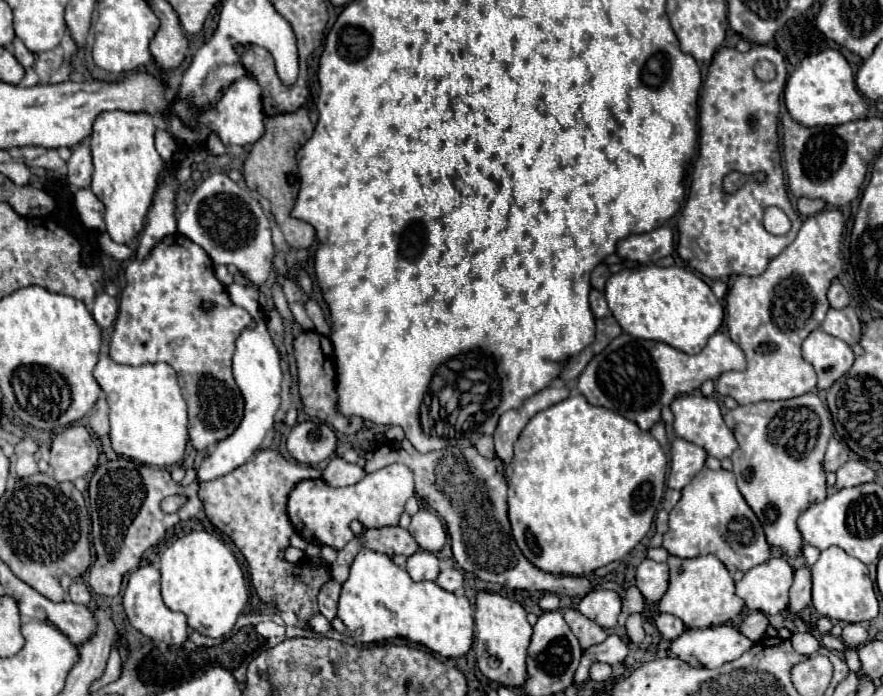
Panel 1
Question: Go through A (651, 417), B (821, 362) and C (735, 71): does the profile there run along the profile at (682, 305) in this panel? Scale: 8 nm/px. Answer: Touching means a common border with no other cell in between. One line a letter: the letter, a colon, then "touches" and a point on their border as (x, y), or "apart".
A: touches (671, 345)
B: apart
C: touches (692, 270)

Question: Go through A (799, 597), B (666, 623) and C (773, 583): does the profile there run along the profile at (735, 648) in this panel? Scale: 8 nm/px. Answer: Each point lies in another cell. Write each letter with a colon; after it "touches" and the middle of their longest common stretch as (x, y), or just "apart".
A: apart
B: touches (679, 635)
C: apart

